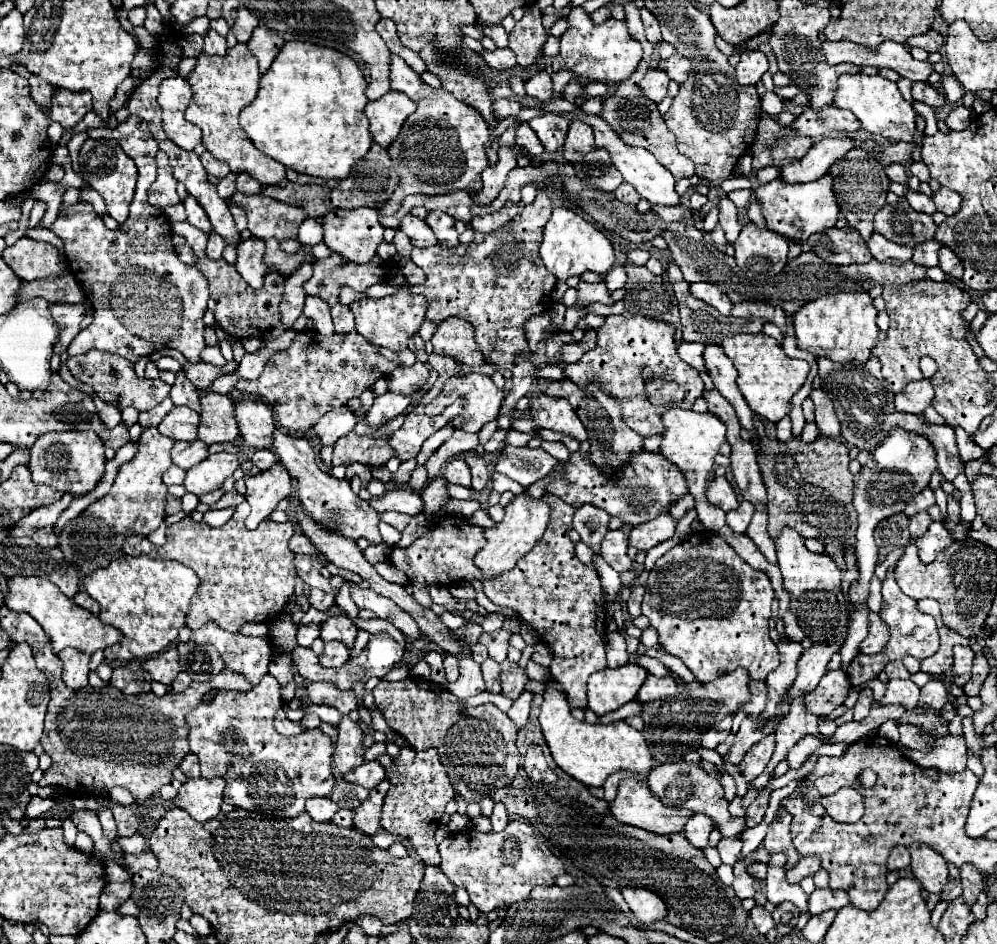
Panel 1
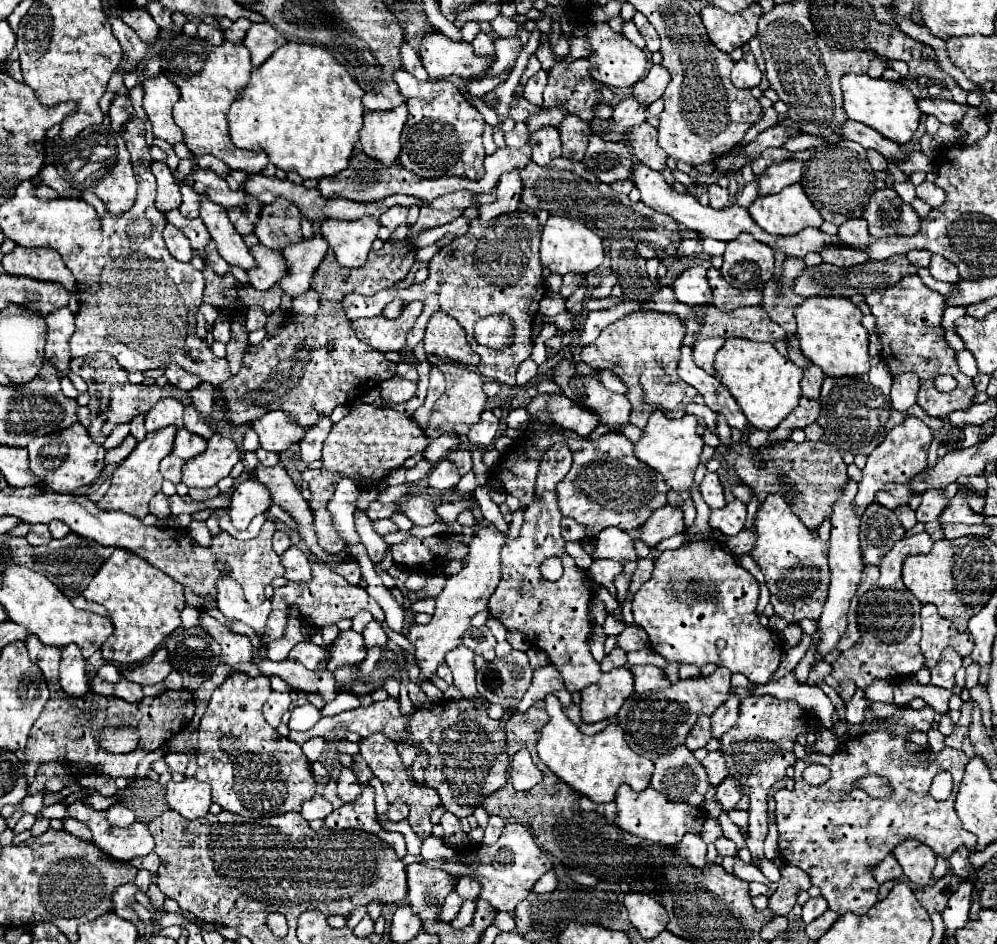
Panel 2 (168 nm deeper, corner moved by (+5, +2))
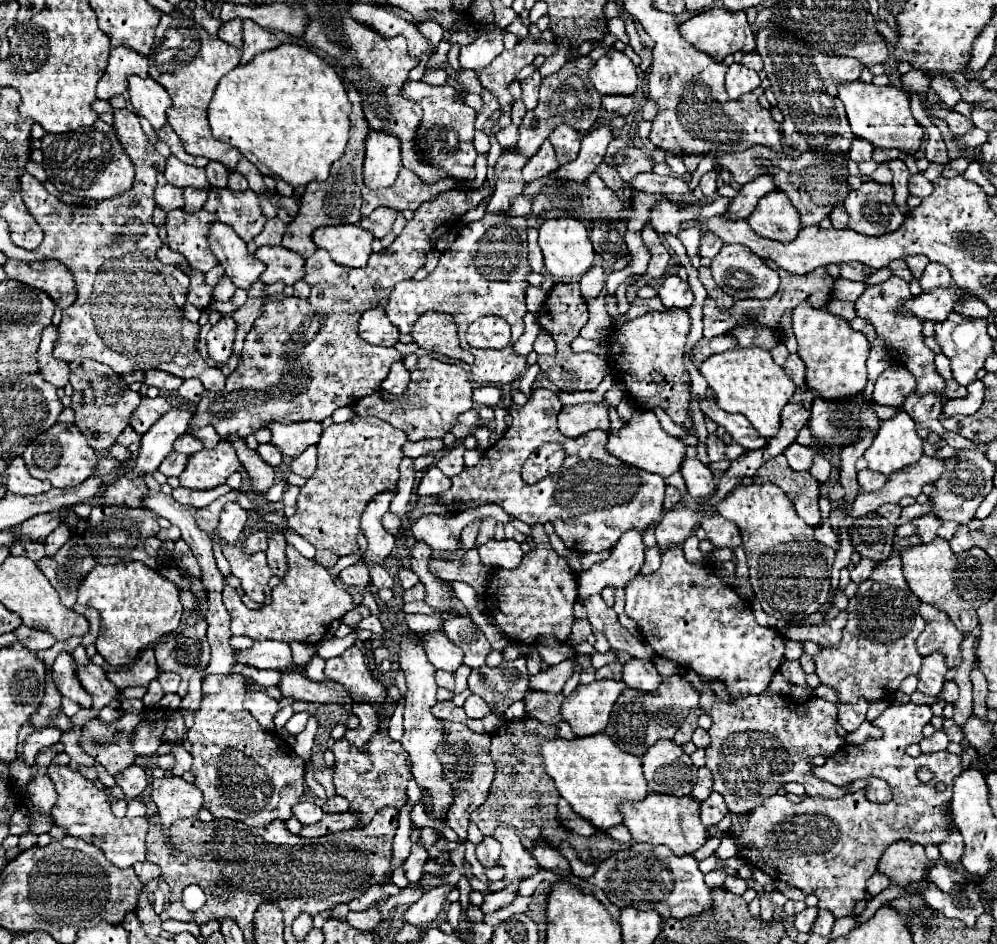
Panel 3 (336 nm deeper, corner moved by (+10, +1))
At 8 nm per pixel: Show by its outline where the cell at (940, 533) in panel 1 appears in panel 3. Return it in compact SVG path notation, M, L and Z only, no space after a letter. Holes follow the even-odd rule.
M894 552L888 560L874 566L874 572L870 580L864 580L856 592L854 598L850 598L850 604L846 608L848 622L842 634L842 640L838 646L832 648L820 648L820 652L814 656L816 674L822 684L836 690L840 704L852 704L860 698L866 698L868 702L886 698L886 694L894 694L900 686L900 682L910 675L917 675L922 665L922 657L916 649L916 638L924 630L924 620L918 614L920 600L912 594L908 588L904 576L902 576L902 564L900 554Z

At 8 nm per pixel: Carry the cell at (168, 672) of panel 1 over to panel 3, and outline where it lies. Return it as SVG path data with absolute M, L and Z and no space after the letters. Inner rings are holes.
M146 648L130 668L110 670L106 676L108 676L108 680L112 684L116 684L116 688L150 684L158 676L158 666L156 666L156 658L154 658L154 650Z

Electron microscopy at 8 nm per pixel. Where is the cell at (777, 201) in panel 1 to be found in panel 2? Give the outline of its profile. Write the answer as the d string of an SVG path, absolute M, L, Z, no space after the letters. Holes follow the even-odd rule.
M800 183L785 187L780 193L757 197L749 205L749 215L767 233L793 235L805 227L821 227L823 219L813 201L807 199Z

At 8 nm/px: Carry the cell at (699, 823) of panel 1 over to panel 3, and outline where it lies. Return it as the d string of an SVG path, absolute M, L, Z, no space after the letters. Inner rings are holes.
M632 844L626 850L620 850L606 858L590 878L584 878L590 884L598 886L612 904L618 908L636 908L636 910L656 910L664 920L666 918L688 918L712 910L710 888L704 884L704 874L698 868L694 856L674 856L672 850L652 844Z

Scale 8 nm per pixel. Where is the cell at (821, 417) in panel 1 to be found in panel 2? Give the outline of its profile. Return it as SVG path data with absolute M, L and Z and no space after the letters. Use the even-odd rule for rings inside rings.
M811 365L805 369L803 381L801 381L801 391L803 397L811 397L819 401L819 393L821 393L821 381L823 381L823 371L817 365Z

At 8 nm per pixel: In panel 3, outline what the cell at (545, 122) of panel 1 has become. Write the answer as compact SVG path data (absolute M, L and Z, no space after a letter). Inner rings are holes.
M546 140L542 144L542 148L528 160L528 164L522 168L522 174L524 174L524 180L526 182L534 182L542 176L548 176L550 172L556 172L560 168L558 160L556 160L556 154L554 154L554 148L550 144L550 140Z

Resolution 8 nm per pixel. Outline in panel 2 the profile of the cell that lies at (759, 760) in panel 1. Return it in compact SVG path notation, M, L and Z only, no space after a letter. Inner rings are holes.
M725 777L717 787L717 799L723 807L723 811L729 811L737 805L741 799L741 783L737 783L735 777Z

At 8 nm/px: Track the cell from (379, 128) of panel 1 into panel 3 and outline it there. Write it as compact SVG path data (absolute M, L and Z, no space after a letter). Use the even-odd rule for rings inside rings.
M370 130L364 158L364 184L372 190L388 188L400 172L400 140L384 132Z

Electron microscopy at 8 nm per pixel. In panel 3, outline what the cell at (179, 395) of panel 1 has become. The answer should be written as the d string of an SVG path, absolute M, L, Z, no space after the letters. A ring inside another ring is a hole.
M204 426L204 428L198 428L198 430L194 430L194 432L190 432L192 436L196 436L196 438L200 438L202 440L202 444L204 444L204 448L214 448L218 442L220 442L220 434L212 428L212 426Z

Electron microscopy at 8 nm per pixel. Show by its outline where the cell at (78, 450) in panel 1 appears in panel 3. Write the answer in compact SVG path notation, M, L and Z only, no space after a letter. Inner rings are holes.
M54 424L48 432L40 434L22 454L28 472L38 480L48 480L54 488L68 488L82 484L88 476L96 474L98 456L84 440L84 434L74 424Z

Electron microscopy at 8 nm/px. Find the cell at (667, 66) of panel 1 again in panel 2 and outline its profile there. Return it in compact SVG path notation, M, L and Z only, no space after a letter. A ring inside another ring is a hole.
M653 65L647 73L645 79L637 81L631 87L631 93L645 105L653 103L655 99L659 99L665 91L665 87L669 85L669 71L665 71L663 65Z

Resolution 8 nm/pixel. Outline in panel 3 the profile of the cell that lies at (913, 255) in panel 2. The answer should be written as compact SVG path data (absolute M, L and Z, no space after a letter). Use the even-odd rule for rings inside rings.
M908 256L908 258L906 258L906 264L908 264L908 268L912 270L912 276L914 276L914 278L920 278L920 276L922 276L922 272L924 272L924 268L926 268L928 262L930 262L930 260L928 260L926 256Z

